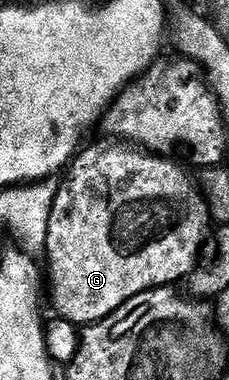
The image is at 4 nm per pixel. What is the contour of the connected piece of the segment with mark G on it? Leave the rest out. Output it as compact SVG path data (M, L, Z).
M108 143L112 145L92 145L81 148L77 152L70 168L67 170L68 178L56 190L54 207L50 211L50 227L46 235L46 281L52 284L52 305L56 308L55 316L71 321L77 327L87 327L96 321L109 317L118 307L122 307L134 295L145 293L147 289L159 289L171 286L172 281L187 278L188 272L196 266L200 259L200 250L204 248L206 234L210 226L209 201L201 192L201 187L194 177L187 173L178 162L172 161L171 156L158 153L149 153L131 143Z

